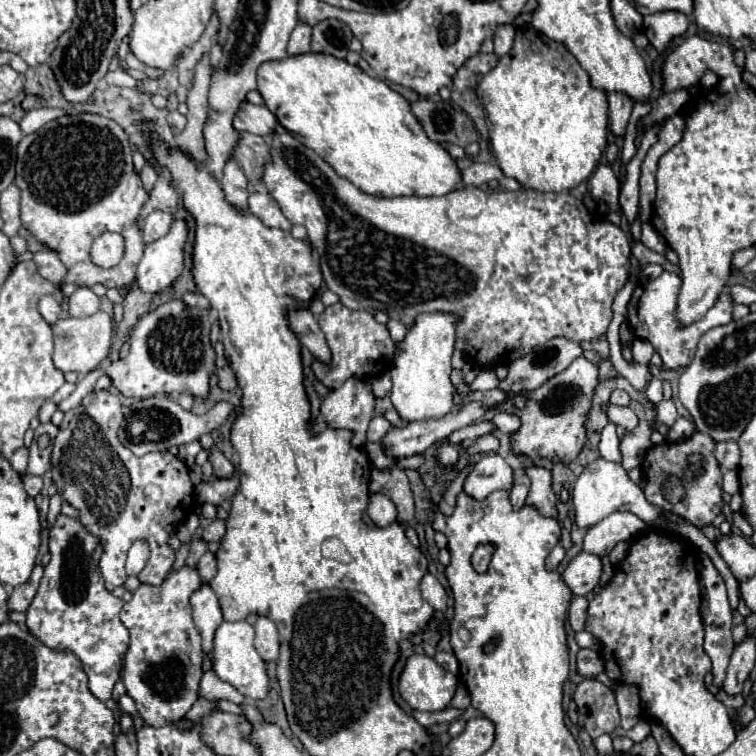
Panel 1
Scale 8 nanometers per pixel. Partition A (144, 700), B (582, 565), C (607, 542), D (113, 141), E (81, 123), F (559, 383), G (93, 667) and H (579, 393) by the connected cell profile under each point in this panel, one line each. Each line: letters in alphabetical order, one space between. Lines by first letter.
A
B
C
D E
F H
G

